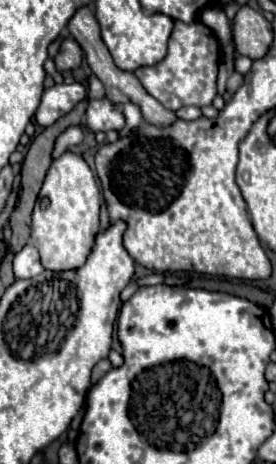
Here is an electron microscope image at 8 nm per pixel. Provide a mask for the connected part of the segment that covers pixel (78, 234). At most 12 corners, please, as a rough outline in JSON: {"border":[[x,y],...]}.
{"border":[[83,156],[53,160],[29,242],[45,270],[85,264],[101,194]]}

